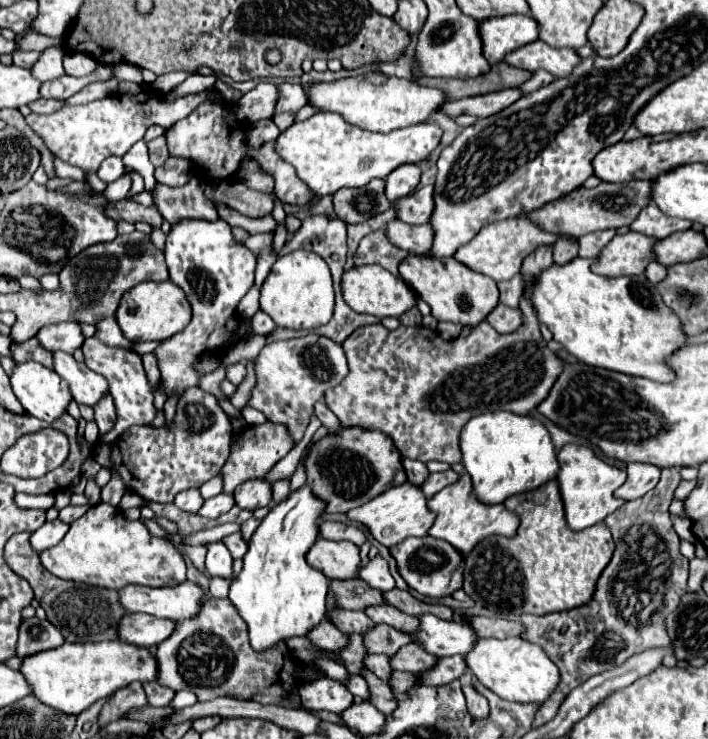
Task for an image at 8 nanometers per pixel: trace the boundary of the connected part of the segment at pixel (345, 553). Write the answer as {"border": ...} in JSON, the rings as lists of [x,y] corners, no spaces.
{"border":[[[320,538],[310,552],[306,554],[306,560],[312,568],[318,568],[328,578],[348,580],[358,576],[360,568],[360,548],[352,542],[334,542]]]}

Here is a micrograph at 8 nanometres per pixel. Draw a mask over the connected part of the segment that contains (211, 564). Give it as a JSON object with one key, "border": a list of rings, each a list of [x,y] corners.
{"border":[[[214,542],[208,546],[206,554],[206,570],[210,576],[220,576],[220,578],[234,578],[232,572],[232,554],[222,542]]]}

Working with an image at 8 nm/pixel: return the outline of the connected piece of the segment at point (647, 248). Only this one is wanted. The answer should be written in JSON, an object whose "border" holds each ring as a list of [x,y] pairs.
{"border":[[[638,232],[614,236],[612,242],[600,252],[598,264],[594,264],[592,270],[606,276],[644,274],[646,266],[656,260],[656,242],[656,238],[648,238]]]}

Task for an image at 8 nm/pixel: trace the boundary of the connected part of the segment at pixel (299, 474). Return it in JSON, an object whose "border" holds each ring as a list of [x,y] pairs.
{"border":[[[306,449],[295,473],[291,477],[290,492],[297,490],[298,488],[302,487],[306,483],[304,461],[307,458],[308,454],[309,451],[308,449]]]}

